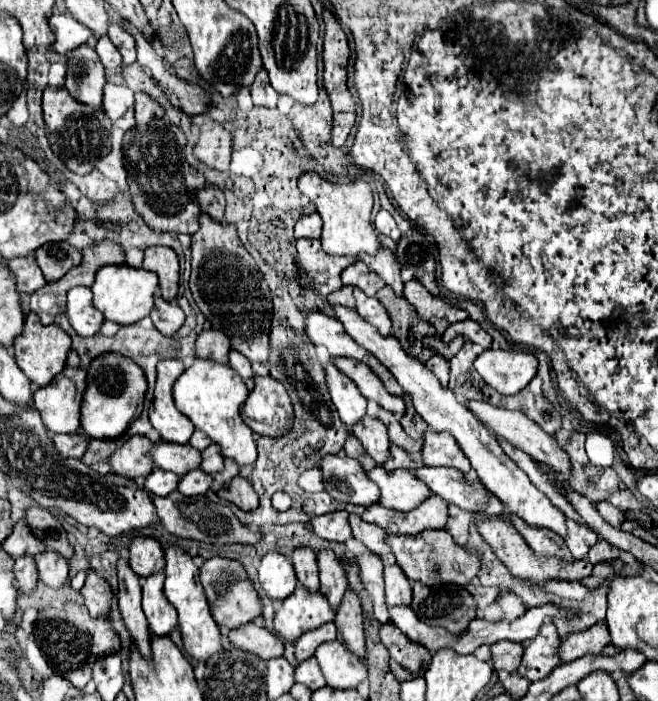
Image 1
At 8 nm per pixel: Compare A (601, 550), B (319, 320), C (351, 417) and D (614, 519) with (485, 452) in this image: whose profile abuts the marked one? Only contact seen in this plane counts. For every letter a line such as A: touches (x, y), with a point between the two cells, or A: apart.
A: apart
B: touches (351, 336)
C: apart
D: apart

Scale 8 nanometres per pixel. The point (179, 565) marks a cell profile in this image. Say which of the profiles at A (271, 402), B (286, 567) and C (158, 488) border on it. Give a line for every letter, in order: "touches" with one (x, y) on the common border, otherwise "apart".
A: apart
B: apart
C: apart

